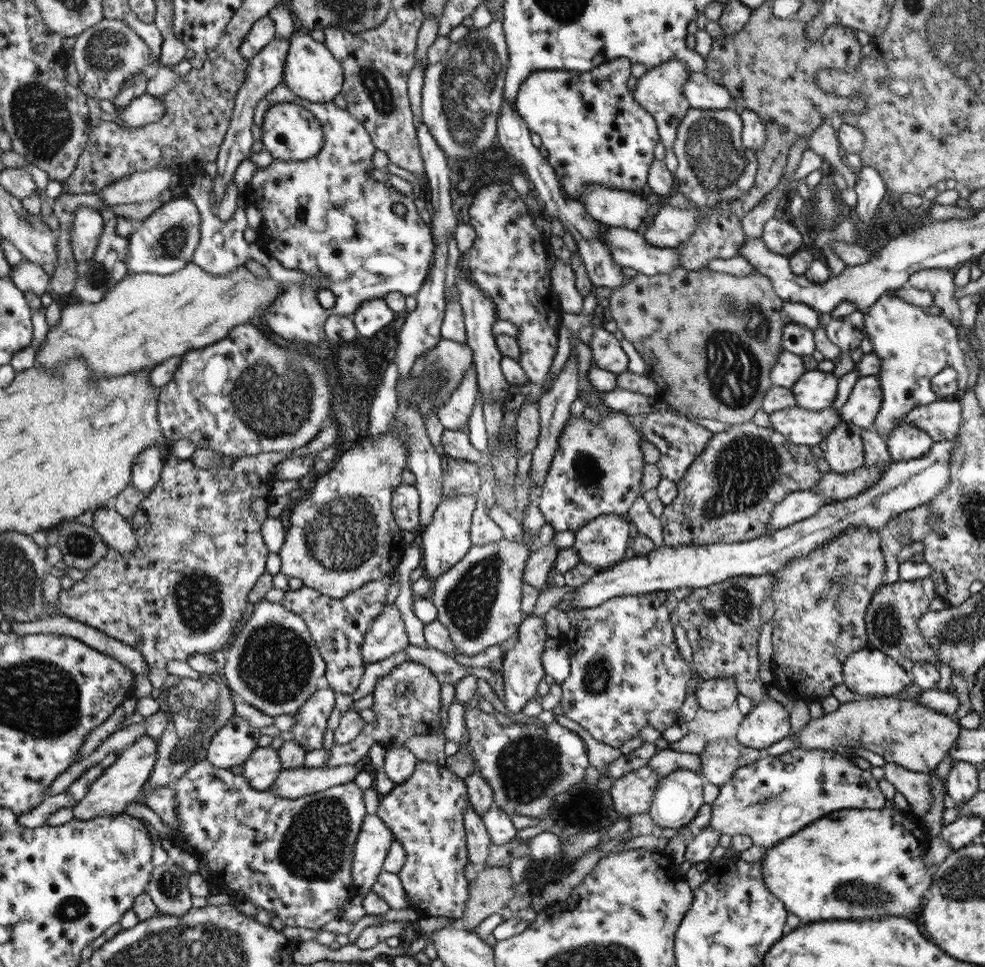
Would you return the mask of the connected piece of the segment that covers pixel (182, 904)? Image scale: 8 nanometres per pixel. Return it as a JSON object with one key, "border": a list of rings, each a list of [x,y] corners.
{"border":[[[167,862],[155,869],[147,894],[162,915],[182,917],[193,908],[190,875],[177,863]]]}

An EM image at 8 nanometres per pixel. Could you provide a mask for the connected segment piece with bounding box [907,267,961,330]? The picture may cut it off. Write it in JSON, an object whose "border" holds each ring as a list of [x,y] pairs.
{"border":[[[921,268],[913,272],[907,280],[908,286],[932,293],[933,304],[941,309],[941,314],[952,321],[952,325],[959,330],[961,326],[961,312],[958,300],[954,297],[955,269]]]}

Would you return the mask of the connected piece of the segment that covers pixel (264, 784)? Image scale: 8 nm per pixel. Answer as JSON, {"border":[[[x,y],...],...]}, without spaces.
{"border":[[[271,746],[259,747],[250,758],[243,762],[242,776],[246,777],[252,788],[267,790],[279,778],[280,758]]]}

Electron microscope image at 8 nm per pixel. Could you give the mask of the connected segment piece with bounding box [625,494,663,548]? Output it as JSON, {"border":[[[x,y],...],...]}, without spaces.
{"border":[[[642,494],[634,500],[625,517],[632,524],[633,531],[648,536],[656,548],[663,545],[663,535],[660,533],[661,523],[650,512],[650,506]]]}

